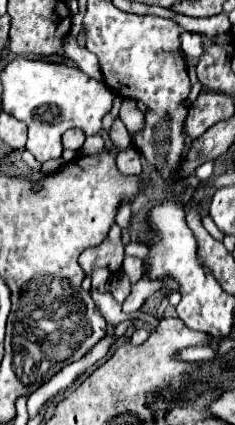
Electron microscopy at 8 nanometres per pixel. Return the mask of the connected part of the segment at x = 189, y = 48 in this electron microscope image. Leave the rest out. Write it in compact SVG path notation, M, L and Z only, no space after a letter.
M183 32L181 38L185 40L183 52L187 56L188 73L191 86L193 86L198 81L195 67L199 64L199 58L205 54L205 50L203 50L203 38L199 34L191 34L191 32Z

